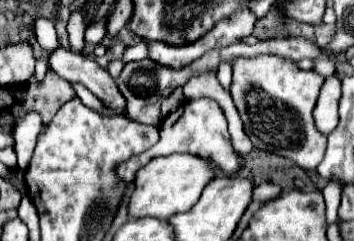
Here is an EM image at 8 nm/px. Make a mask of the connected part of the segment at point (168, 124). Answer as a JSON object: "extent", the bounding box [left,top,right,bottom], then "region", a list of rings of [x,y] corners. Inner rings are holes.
{"extent":[117,98,239,182],"region":[[[197,98],[197,100],[183,102],[175,112],[171,112],[167,118],[163,119],[159,134],[159,142],[155,146],[151,146],[147,152],[119,164],[119,168],[117,168],[119,178],[133,182],[135,172],[139,168],[143,168],[151,158],[180,152],[197,154],[201,158],[213,160],[219,166],[219,170],[223,170],[227,174],[233,174],[233,172],[239,170],[239,156],[231,148],[231,140],[229,140],[229,132],[227,132],[227,118],[225,118],[221,106],[213,98]]]}

